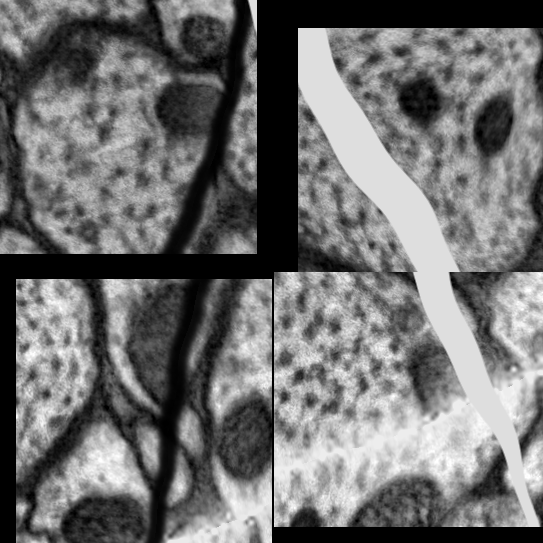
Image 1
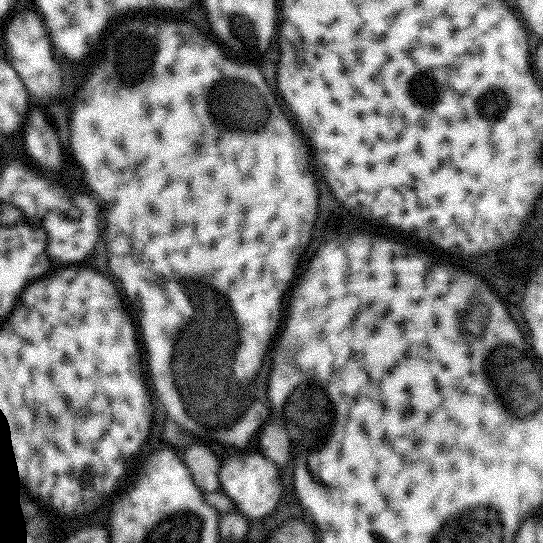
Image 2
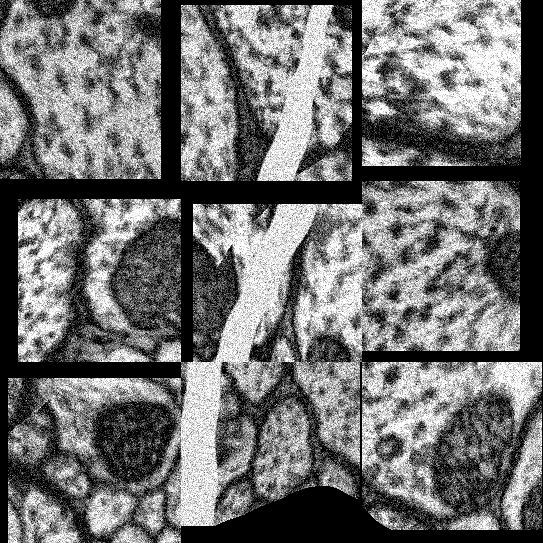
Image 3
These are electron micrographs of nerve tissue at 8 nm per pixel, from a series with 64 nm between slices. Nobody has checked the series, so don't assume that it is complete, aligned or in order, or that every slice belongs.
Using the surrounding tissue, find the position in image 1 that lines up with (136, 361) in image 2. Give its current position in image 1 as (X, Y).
(89, 326)

